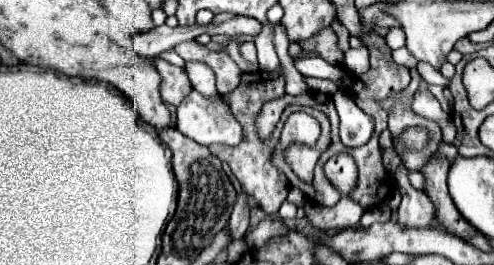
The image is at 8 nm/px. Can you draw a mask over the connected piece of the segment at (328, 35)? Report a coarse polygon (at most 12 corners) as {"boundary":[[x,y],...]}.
{"boundary":[[326,28],[306,40],[306,52],[318,52],[330,64],[343,65],[336,34]]}

